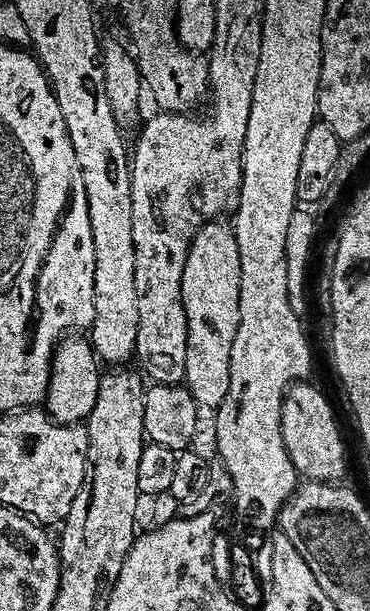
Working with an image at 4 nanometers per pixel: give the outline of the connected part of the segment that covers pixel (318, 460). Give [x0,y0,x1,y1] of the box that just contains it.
[282,382,348,484]

